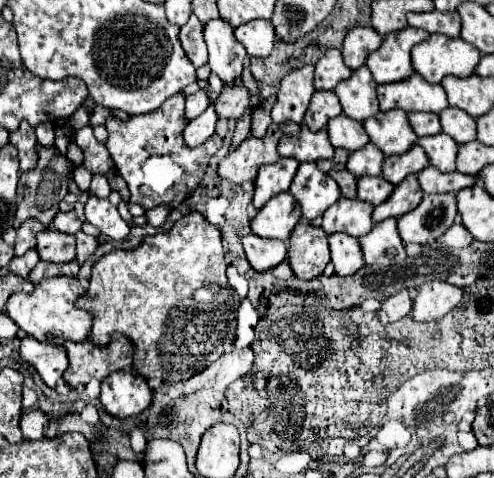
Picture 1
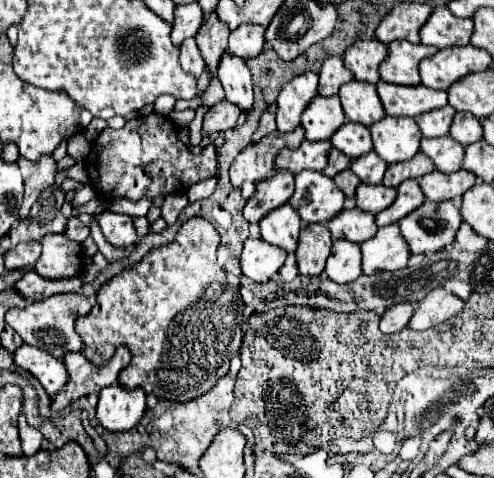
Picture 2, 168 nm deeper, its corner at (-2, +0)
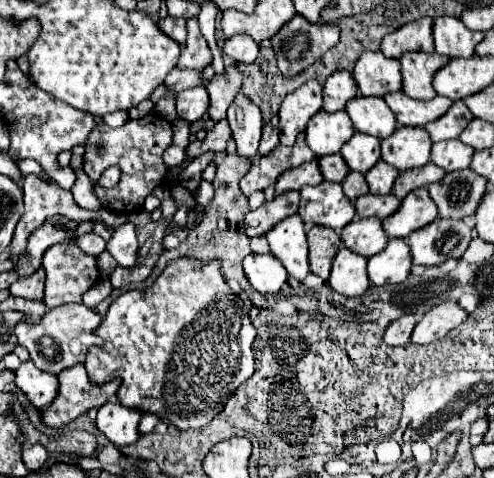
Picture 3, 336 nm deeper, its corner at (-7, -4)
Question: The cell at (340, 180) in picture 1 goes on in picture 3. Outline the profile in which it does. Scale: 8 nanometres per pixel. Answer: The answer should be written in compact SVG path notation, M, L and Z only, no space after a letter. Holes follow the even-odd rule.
M349 172L341 186L343 186L345 196L347 196L351 202L355 202L359 196L363 196L363 194L369 192L367 180L365 180L365 176L363 176L361 172Z

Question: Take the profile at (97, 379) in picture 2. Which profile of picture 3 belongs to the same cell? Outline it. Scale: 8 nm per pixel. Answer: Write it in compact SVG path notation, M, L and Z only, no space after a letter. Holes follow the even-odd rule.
M83 364L73 366L71 370L63 370L57 380L59 394L49 404L49 408L41 412L41 420L49 428L61 428L65 424L71 424L75 418L89 412L91 408L99 408L105 402L115 400L115 394L119 390L119 380L111 380L103 386L91 384Z

